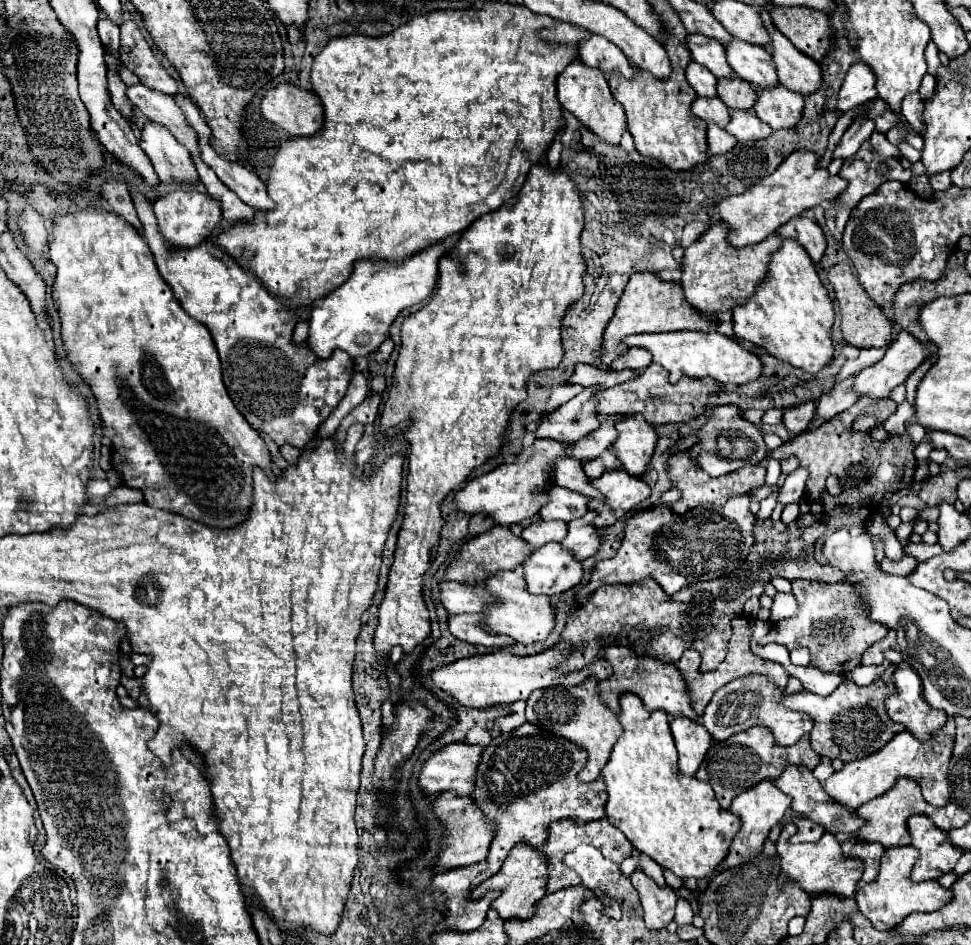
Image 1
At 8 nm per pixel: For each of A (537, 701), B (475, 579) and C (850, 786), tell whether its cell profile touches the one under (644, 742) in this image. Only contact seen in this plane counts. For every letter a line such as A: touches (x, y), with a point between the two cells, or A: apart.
A: touches (614, 744)
B: apart
C: apart

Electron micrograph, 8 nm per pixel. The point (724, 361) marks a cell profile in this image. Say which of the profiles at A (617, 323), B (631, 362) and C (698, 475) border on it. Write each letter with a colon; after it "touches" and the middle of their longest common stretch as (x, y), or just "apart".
A: touches (665, 331)
B: touches (645, 348)
C: apart

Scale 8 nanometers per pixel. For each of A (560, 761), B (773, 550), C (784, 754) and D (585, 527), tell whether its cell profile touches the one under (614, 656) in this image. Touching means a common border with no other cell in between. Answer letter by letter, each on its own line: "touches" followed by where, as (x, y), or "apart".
A: apart
B: touches (637, 653)
C: apart
D: apart

